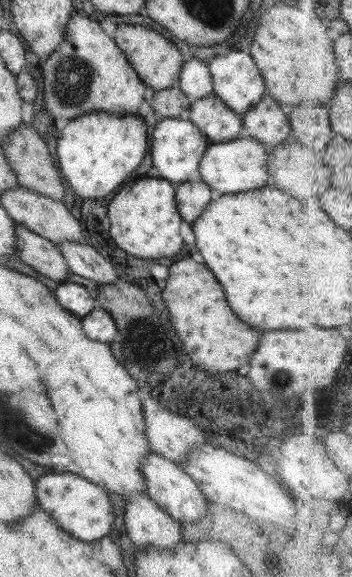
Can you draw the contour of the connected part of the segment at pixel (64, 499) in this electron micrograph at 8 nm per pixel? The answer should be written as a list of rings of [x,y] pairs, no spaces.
[[[71,472],[40,476],[34,486],[39,507],[69,536],[80,542],[96,542],[100,540],[99,538],[110,534],[114,518],[113,508],[108,492],[100,486]]]

